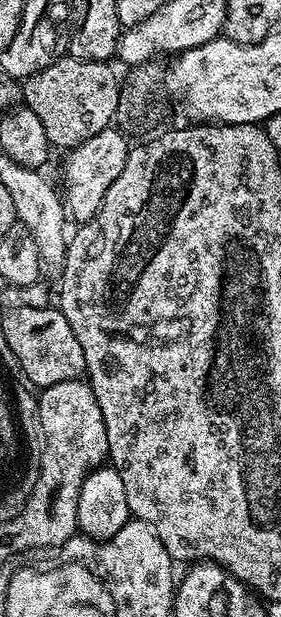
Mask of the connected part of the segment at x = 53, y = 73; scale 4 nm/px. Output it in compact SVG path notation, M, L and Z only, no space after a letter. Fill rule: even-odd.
M60 57L45 69L22 80L22 102L29 109L33 109L33 113L37 113L52 148L70 149L81 145L89 141L89 137L97 137L97 133L116 122L115 115L120 114L121 79L120 76L115 76L111 66L110 62L98 63Z

